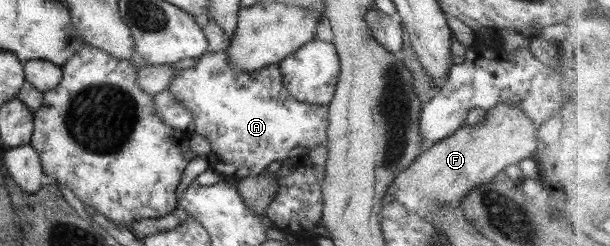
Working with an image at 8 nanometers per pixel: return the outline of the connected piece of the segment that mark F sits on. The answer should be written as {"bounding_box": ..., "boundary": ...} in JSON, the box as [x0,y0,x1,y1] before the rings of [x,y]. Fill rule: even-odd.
{"bounding_box":[386,104,540,224],"boundary":[[[499,104],[486,112],[486,117],[478,125],[466,124],[454,131],[454,135],[432,144],[388,185],[386,192],[410,213],[432,224],[430,209],[434,205],[458,206],[466,191],[472,191],[482,183],[490,183],[508,165],[532,157],[540,141],[538,131],[540,129],[532,123],[532,119],[519,108]]]}

